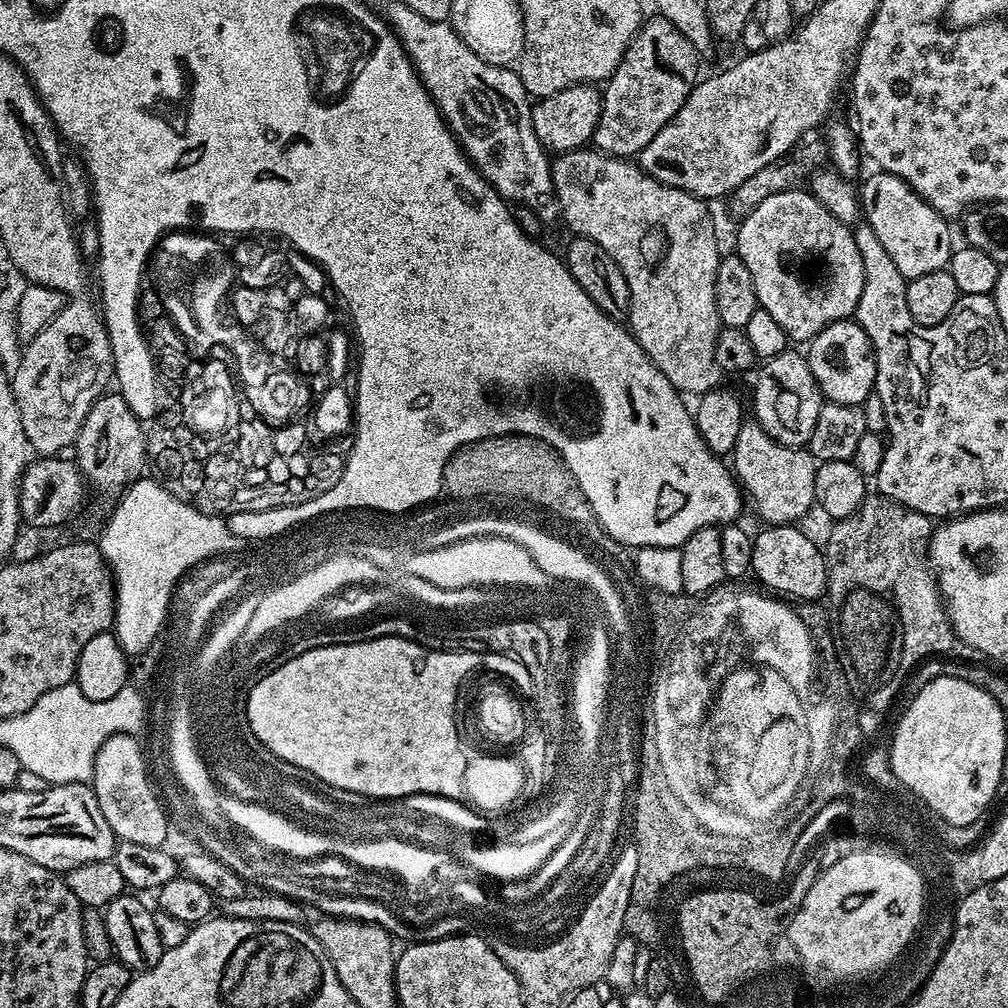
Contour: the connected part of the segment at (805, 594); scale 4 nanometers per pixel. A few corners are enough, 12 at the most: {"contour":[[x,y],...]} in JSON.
{"contour":[[791,524],[761,527],[752,572],[773,593],[816,600],[821,545]]}

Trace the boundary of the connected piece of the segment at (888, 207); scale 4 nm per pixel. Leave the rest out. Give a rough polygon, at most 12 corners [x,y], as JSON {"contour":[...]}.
{"contour":[[874,172],[863,219],[909,281],[947,269],[949,221],[905,180]]}

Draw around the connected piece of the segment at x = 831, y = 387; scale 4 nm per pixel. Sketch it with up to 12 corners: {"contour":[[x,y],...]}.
{"contour":[[855,319],[810,341],[823,399],[863,405],[876,387],[872,343]]}

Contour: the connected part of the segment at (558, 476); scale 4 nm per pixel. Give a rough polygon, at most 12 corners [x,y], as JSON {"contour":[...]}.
{"contour":[[527,434],[460,447],[446,494],[564,510],[564,458]]}

